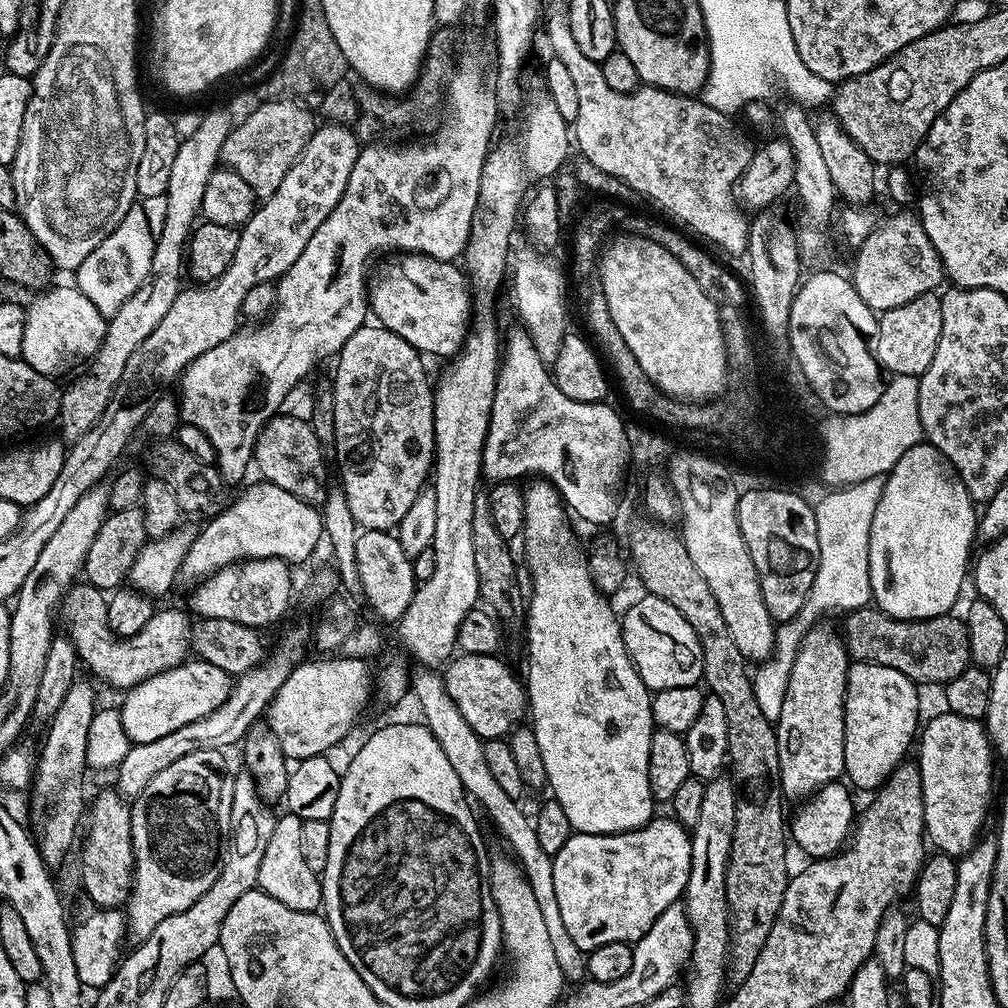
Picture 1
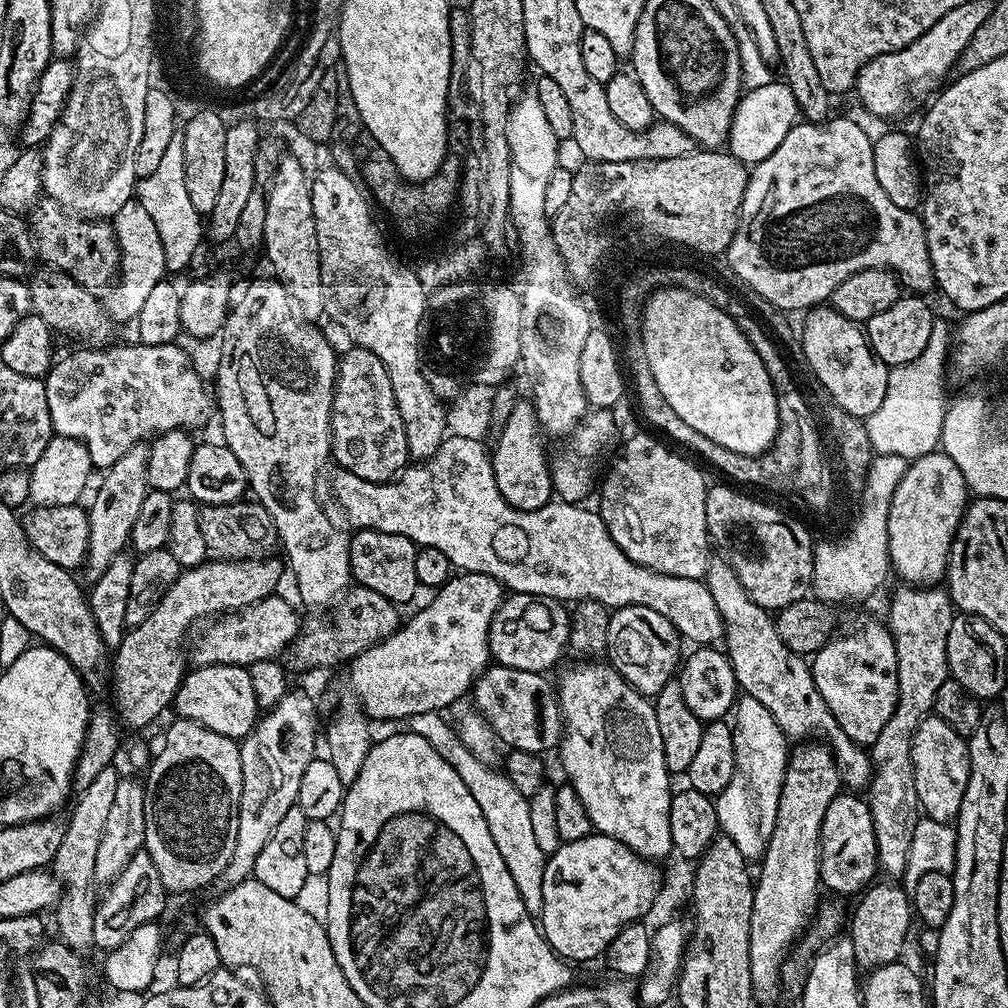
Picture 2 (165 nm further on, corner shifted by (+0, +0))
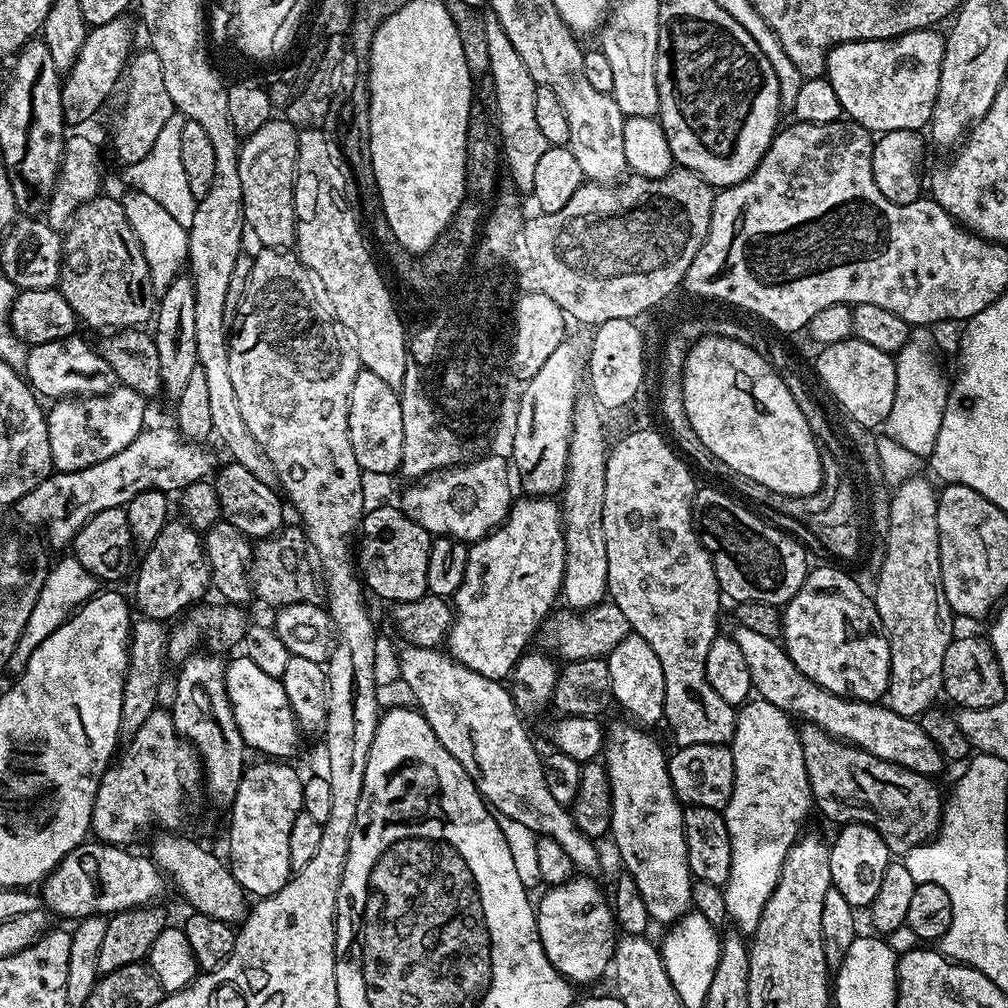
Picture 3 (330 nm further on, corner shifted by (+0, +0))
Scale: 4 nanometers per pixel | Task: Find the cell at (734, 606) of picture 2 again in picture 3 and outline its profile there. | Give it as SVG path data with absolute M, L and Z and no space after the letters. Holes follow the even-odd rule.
M805 723L803 727L799 729L799 734L802 742L802 758L812 787L812 799L818 812L820 808L821 814L826 819L833 820L836 826L865 824L878 830L878 834L882 834L882 842L886 842L889 853L892 854L906 853L936 835L946 800L943 795L940 797L940 788L933 777L918 774L914 770L902 767L901 764L886 762L854 744L836 740L816 724Z

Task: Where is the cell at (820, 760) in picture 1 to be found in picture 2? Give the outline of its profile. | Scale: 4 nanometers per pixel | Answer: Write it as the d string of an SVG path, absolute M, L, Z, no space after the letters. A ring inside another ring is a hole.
M804 742L791 749L782 790L778 798L778 814L774 818L774 830L759 861L760 877L754 880L754 910L750 914L750 978L752 994L757 1005L772 1004L782 992L782 969L788 947L803 937L810 921L818 911L816 895L822 892L820 882L820 830L822 818L830 802L842 792L842 769L832 756L832 749L823 742Z

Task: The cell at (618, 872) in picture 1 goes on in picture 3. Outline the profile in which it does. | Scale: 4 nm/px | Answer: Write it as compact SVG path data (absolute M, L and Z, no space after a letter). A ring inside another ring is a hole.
M580 874L566 881L565 884L553 884L548 892L535 905L536 925L542 946L546 950L546 958L559 970L564 979L573 985L592 984L604 971L611 969L616 954L618 929L609 897L587 875Z

